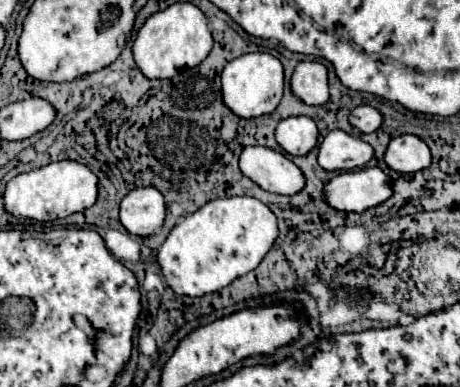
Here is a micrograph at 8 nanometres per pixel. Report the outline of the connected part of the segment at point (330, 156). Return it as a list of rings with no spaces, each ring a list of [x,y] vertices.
[[[334,129],[320,145],[318,163],[326,171],[350,171],[366,165],[372,157],[374,149],[370,147],[370,143],[352,137],[342,129]]]

